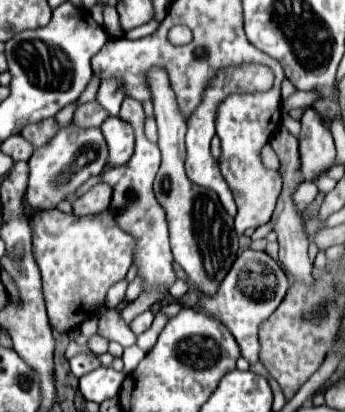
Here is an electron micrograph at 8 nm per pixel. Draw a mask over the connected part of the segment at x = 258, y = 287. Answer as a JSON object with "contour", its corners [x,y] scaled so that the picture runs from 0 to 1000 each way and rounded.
{"contour":[[[704,609],[646,677],[635,706],[612,723],[580,721],[583,745],[641,779],[699,842],[699,862],[733,886],[751,871],[751,789],[809,745],[832,711],[838,682],[803,633],[762,609]]]}

